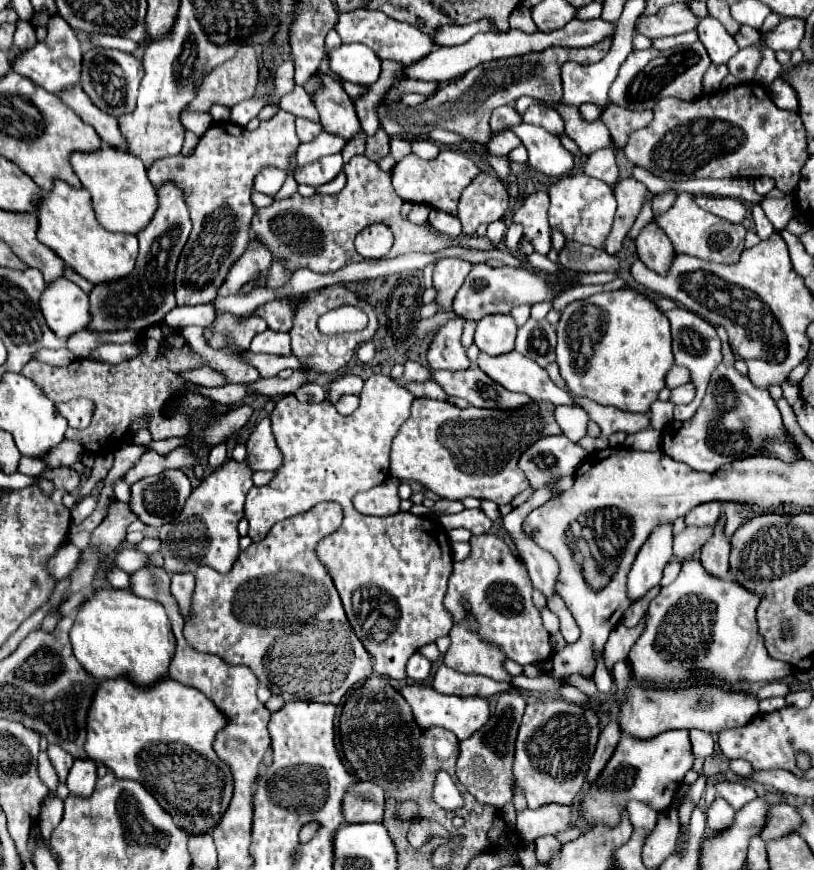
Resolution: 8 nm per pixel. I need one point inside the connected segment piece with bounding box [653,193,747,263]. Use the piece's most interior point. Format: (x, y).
(694, 232)

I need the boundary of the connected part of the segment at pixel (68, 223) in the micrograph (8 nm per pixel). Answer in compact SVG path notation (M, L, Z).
M55 181L53 191L47 193L39 203L37 217L37 237L49 249L53 249L65 261L65 265L69 265L93 285L123 279L133 271L137 259L137 237L129 237L123 233L113 235L103 229L95 219L91 195L85 189L73 189L67 183Z

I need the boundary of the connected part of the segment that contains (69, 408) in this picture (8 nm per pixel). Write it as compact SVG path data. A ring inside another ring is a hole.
M71 399L63 403L55 403L55 409L67 419L71 429L85 429L91 423L95 405L91 399Z

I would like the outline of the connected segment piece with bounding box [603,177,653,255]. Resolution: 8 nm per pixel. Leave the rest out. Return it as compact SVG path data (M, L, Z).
M627 177L627 179L621 179L615 187L613 187L613 193L615 193L615 199L617 199L617 213L615 213L615 221L613 221L613 227L611 227L611 233L607 235L605 239L605 253L613 255L621 249L621 243L627 235L627 231L631 229L633 221L637 219L637 213L645 201L645 197L651 197L653 195L647 195L647 188L641 181L635 181L633 177Z

